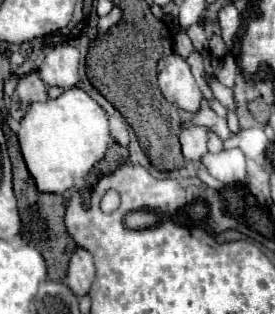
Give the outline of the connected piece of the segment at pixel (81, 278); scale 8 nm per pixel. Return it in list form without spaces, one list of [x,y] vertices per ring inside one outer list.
[[[76,247],[70,257],[70,267],[66,275],[66,285],[80,297],[90,291],[94,279],[94,259],[84,247]]]

